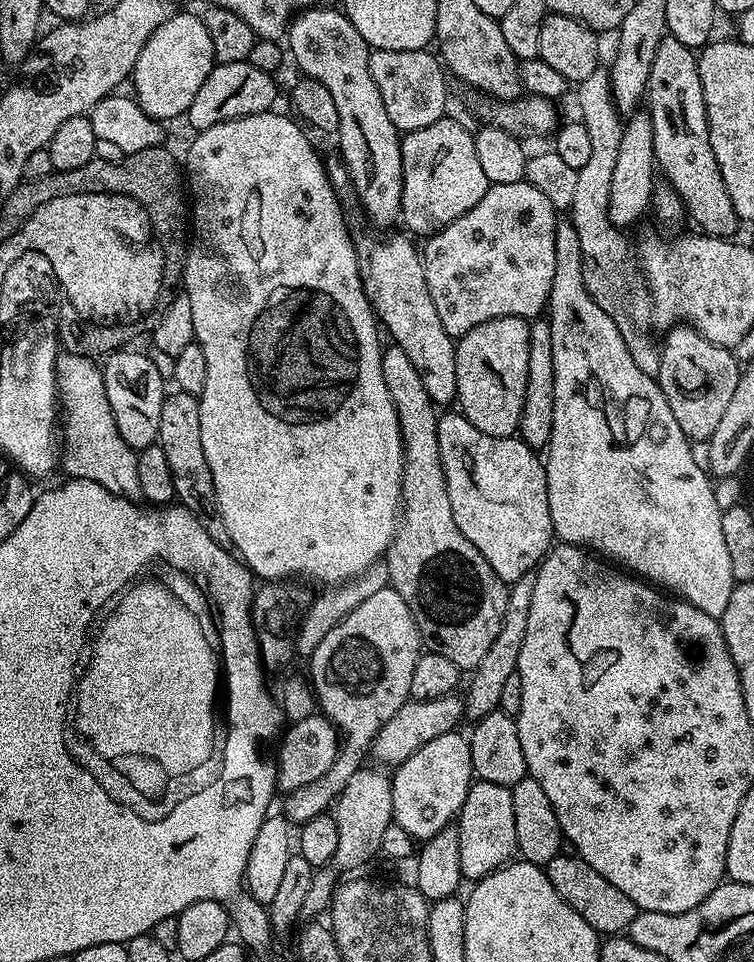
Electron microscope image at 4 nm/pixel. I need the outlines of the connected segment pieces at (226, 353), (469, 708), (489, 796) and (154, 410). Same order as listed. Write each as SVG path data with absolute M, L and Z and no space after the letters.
M269 110L246 118L234 118L230 122L218 122L218 126L210 126L193 135L192 145L188 148L188 157L182 160L182 168L186 173L186 188L191 196L190 228L194 233L184 258L182 291L190 298L190 311L194 314L194 334L196 335L194 342L200 347L202 354L206 354L206 390L202 390L202 394L198 398L202 418L202 450L206 454L206 462L210 462L215 496L219 500L232 548L238 553L239 559L247 564L248 571L252 573L253 577L259 578L261 581L287 581L289 578L300 578L296 576L305 576L306 579L313 580L316 584L324 584L320 586L335 586L347 584L348 581L360 576L367 568L371 568L387 553L390 542L395 536L404 495L404 435L400 433L398 410L390 398L390 390L386 390L386 378L382 378L381 333L378 331L378 321L375 312L372 311L372 303L369 302L368 295L364 293L364 283L360 277L360 267L356 261L356 248L352 244L352 233L348 226L345 209L340 207L340 200L332 188L325 161L323 159L320 161L315 146L308 141L307 134L309 135L309 133L291 115L289 116L279 116L276 110Z
M533 575L523 576L513 581L509 587L506 614L503 615L503 626L499 628L498 636L490 644L486 655L478 666L471 671L470 684L464 693L465 717L471 721L480 720L486 714L499 709L503 683L515 675L518 654L521 653L522 642L525 640L526 622L529 621L530 597L533 594Z
M476 780L466 794L466 802L458 817L458 858L460 875L465 881L475 882L503 868L517 855L514 834L514 802L512 790L494 782Z
M120 350L120 370L118 370L118 351L113 352L103 361L102 371L108 401L116 419L118 430L128 445L137 450L157 443L158 422L162 418L162 402L166 395L164 380L160 377L160 368L148 356L138 350L128 350L130 358L130 382L118 382L118 374L124 376L122 368L122 350Z

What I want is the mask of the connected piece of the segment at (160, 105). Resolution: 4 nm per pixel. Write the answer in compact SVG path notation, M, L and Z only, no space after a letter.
M184 10L177 11L170 17L150 38L146 38L146 46L142 46L142 54L138 54L138 62L132 67L130 85L136 93L134 99L144 113L154 120L169 122L175 116L183 117L187 113L190 102L194 102L194 94L202 87L202 82L210 74L210 70L216 64L214 45L210 43L210 34L206 34L206 26L199 15L191 16Z

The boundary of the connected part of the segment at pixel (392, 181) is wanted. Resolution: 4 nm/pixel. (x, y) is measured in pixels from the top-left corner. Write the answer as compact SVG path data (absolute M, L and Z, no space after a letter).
M339 7L306 8L293 16L286 33L287 51L296 59L296 64L301 68L305 77L322 82L326 90L334 98L334 106L338 106L338 126L335 135L340 136L339 159L344 161L346 170L352 179L352 185L356 191L359 207L365 217L377 229L388 230L392 223L401 219L400 203L402 202L402 154L400 153L401 133L386 114L383 106L382 94L376 85L375 78L371 76L370 49L368 43L354 30L354 22L345 16Z

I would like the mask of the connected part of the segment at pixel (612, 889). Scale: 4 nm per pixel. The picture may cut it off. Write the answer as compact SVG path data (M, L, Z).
M561 854L546 865L546 871L550 878L550 886L558 890L562 902L578 910L578 914L582 914L582 918L586 918L586 922L590 922L590 926L601 937L611 938L627 933L630 922L634 922L636 917L637 906L630 902L630 898L626 898L626 894L622 894L622 890L618 890L618 886L606 882L606 878L602 878L602 874L594 870L594 866L590 866L575 854Z

